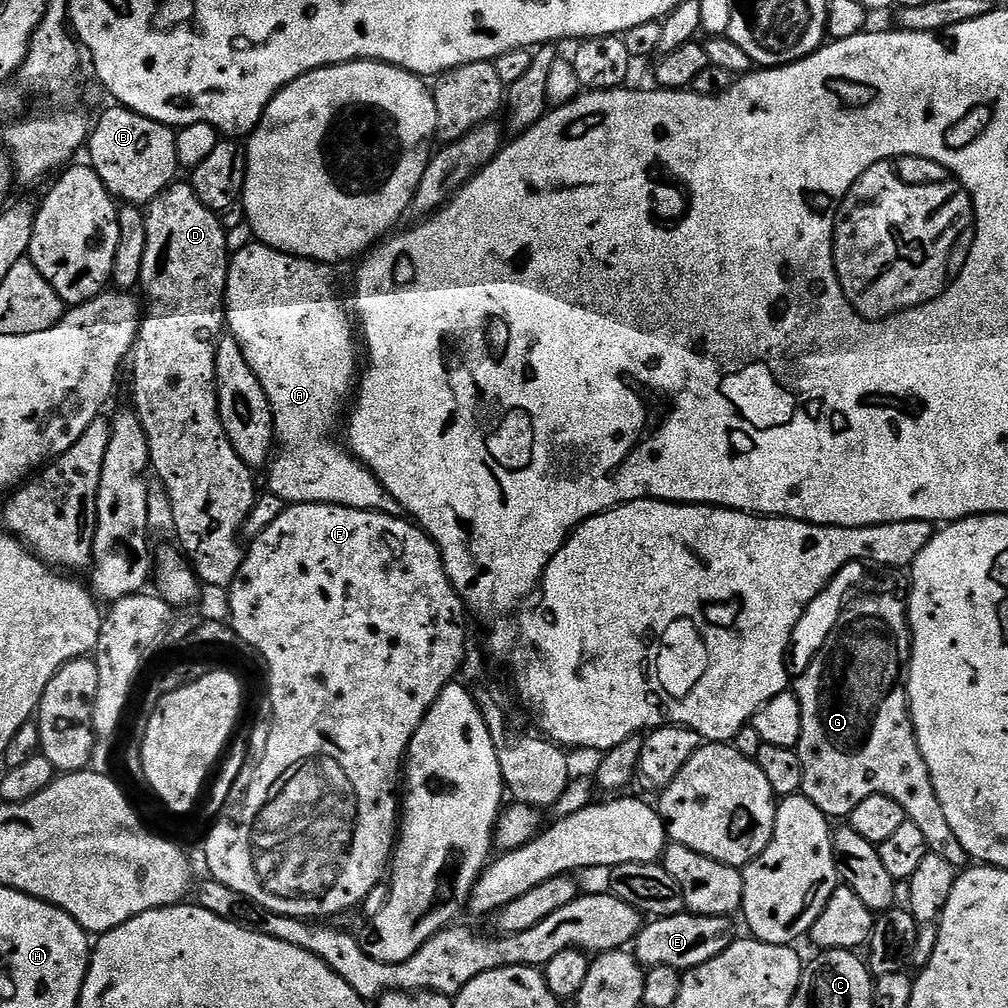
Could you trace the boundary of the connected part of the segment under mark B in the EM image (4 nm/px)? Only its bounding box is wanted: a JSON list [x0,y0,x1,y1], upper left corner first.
[86,107,177,206]

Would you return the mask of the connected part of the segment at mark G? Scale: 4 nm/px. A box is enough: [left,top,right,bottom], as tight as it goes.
[794,596,970,870]

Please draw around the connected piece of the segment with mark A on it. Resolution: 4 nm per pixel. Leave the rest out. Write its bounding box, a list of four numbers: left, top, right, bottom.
[224,242,400,516]

